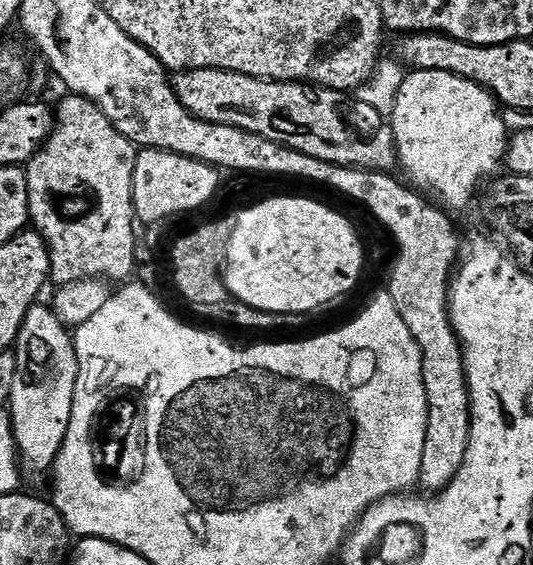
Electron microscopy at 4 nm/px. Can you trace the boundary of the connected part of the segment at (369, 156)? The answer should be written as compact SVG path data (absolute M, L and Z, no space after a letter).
M195 69L179 71L172 76L173 92L179 101L195 117L208 123L231 125L243 129L247 133L255 133L267 137L267 141L275 141L303 153L307 157L315 157L324 163L336 167L357 167L361 171L383 171L393 173L398 170L397 142L392 130L377 131L370 139L364 139L357 131L349 128L345 115L341 112L342 92L328 89L310 89L306 84L296 81L278 81L276 79L256 79L243 73L224 71L223 69Z

